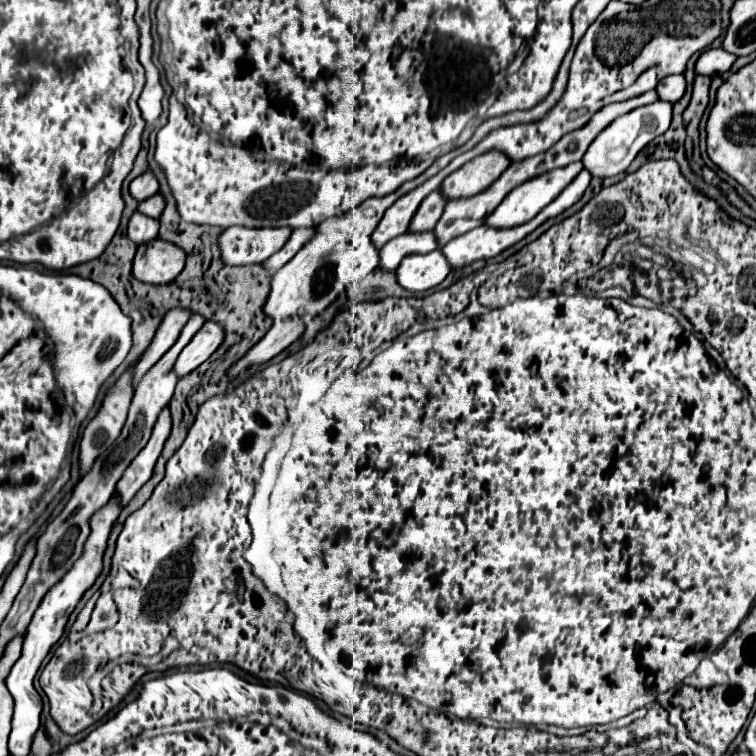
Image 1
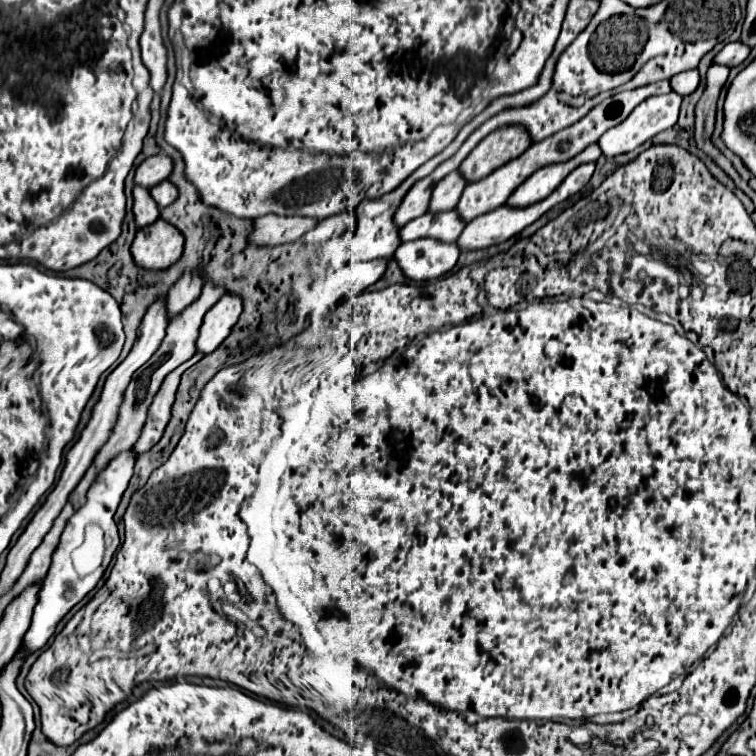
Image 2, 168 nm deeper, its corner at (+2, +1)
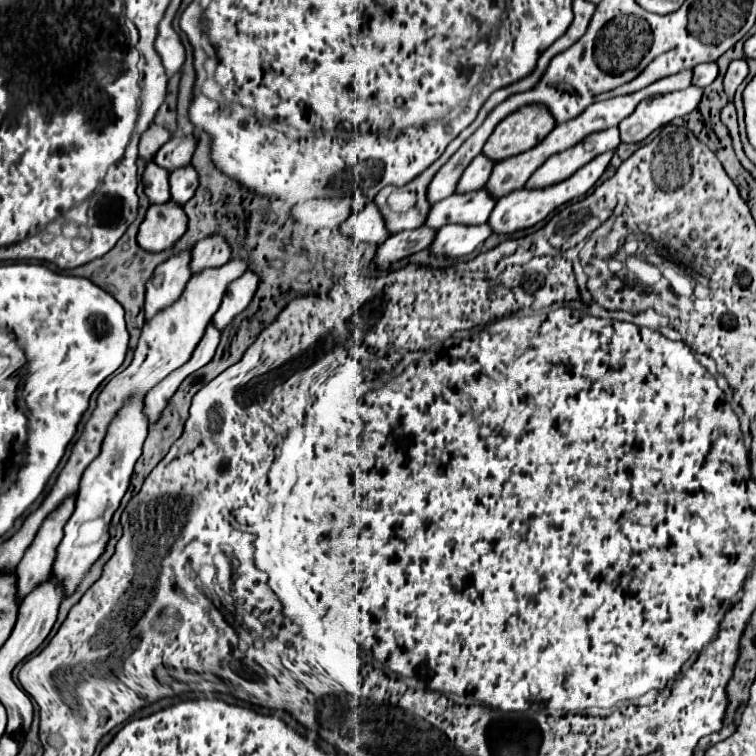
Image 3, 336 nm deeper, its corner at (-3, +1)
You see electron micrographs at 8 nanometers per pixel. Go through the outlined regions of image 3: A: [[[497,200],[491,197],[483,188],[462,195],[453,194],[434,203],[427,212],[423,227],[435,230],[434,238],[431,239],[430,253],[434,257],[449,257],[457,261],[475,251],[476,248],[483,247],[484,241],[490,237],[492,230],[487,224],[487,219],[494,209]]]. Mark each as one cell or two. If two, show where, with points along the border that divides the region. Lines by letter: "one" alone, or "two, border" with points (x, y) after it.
A: two, border (486, 223), (477, 225), (451, 223), (435, 230)

